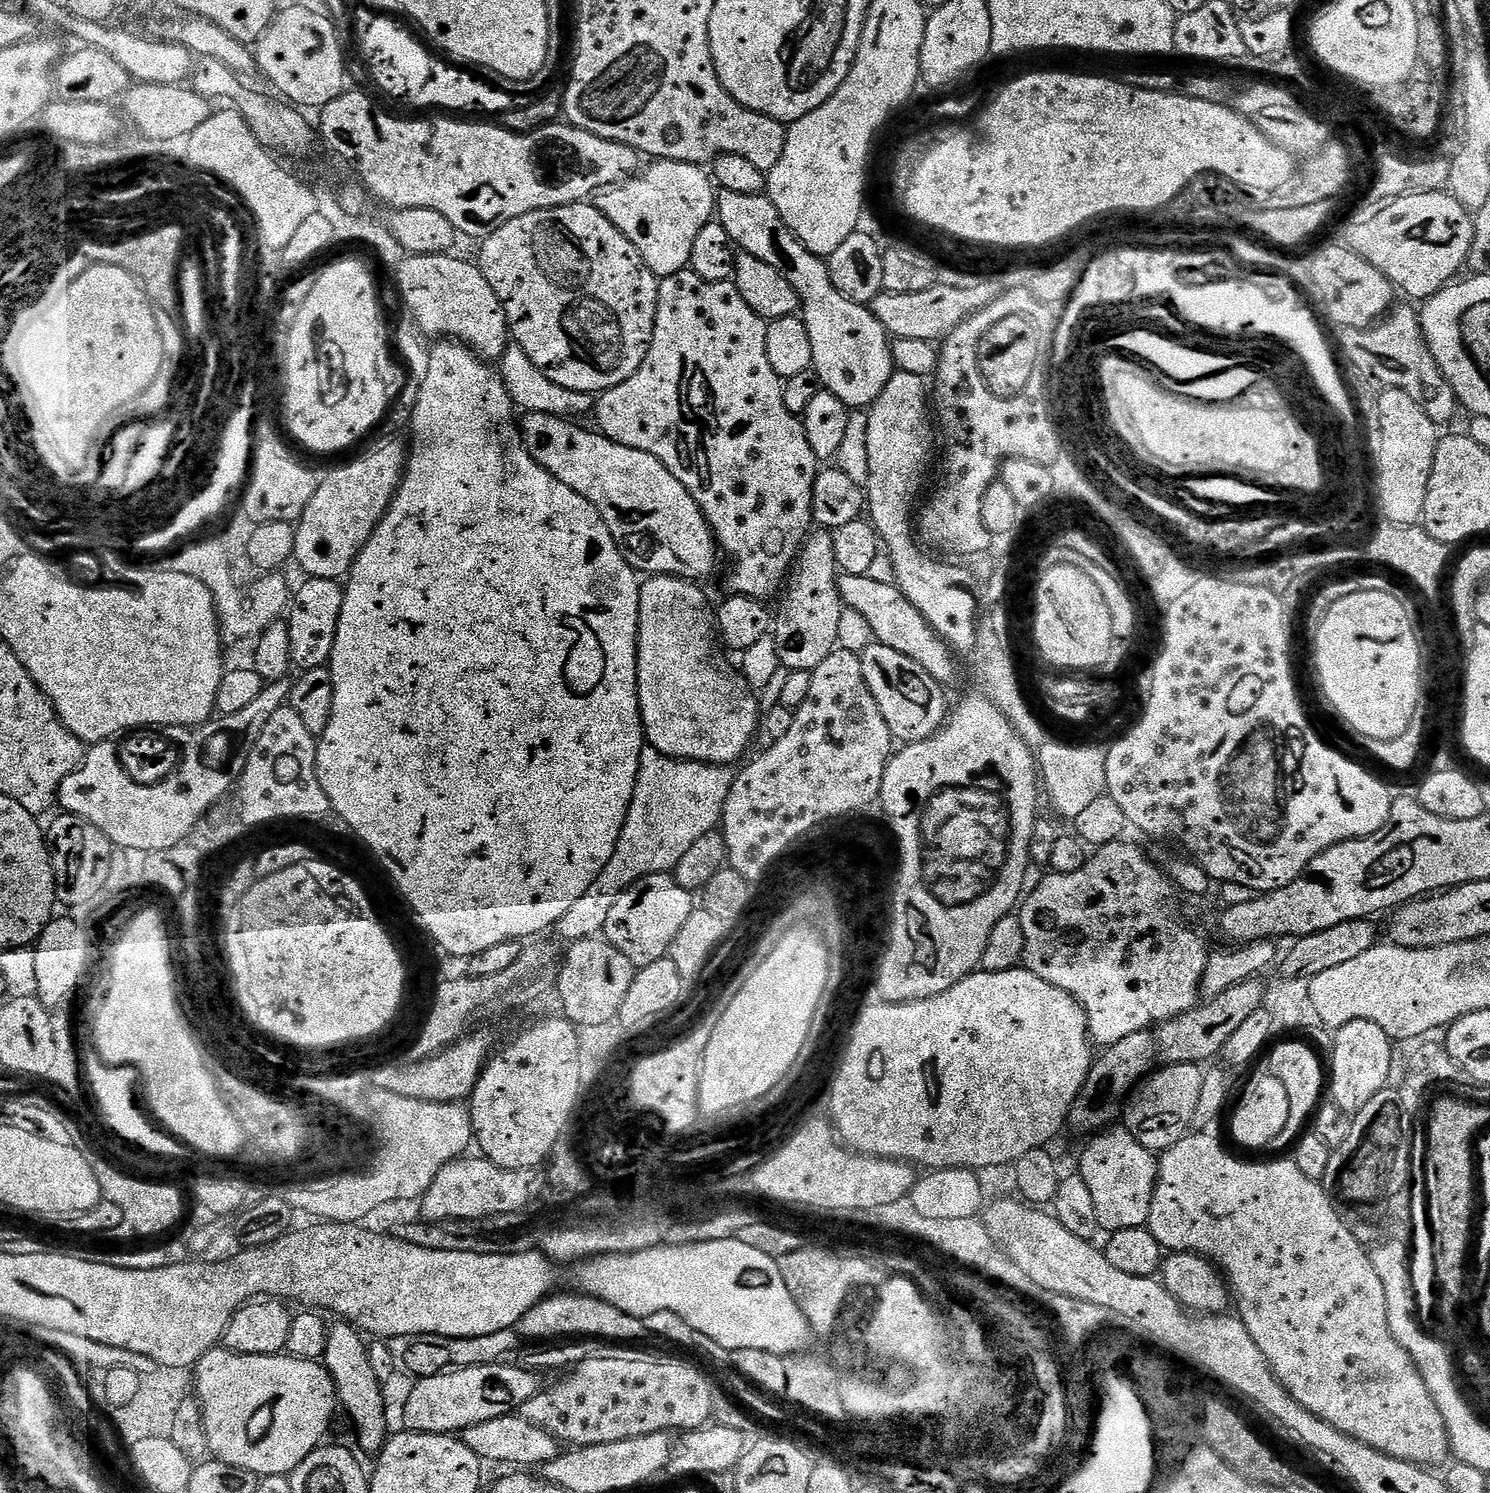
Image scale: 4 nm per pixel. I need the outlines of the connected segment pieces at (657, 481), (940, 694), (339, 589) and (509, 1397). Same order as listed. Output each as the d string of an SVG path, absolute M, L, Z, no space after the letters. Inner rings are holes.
M530 412L523 418L522 435L532 457L550 474L554 474L554 478L566 482L574 494L582 494L586 502L595 506L598 514L602 514L606 526L610 526L610 534L614 534L614 542L624 552L626 562L637 573L648 576L681 576L684 580L704 582L715 570L718 545L708 519L702 514L698 502L694 502L690 490L686 490L686 486L682 486L682 482L678 482L678 478L674 478L674 474L670 474L670 470L666 470L666 466L662 466L654 454L622 446L598 430L587 432L580 425L583 423L562 416Z
M875 642L860 653L860 661L862 678L866 678L866 686L870 686L870 694L874 694L874 702L878 702L882 718L886 718L886 726L890 726L893 741L901 745L922 742L944 727L950 715L945 689L930 678L918 662L906 658L906 654L898 654L898 650L890 650L890 646Z
M308 578L303 582L305 584L297 592L295 589L286 623L290 634L290 658L293 665L309 672L315 668L323 668L331 661L344 605L345 585L341 581L326 578Z
M508 1363L474 1365L417 1379L404 1404L403 1427L409 1432L460 1434L470 1426L478 1426L478 1422L490 1422L490 1418L519 1413L520 1407L530 1402L538 1390L537 1373Z

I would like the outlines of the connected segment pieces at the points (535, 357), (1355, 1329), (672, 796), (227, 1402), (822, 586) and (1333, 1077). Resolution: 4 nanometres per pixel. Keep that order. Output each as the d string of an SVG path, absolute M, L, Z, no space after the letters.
M581 202L579 204L567 204L557 208L546 210L534 210L530 214L522 214L522 218L514 218L506 222L506 226L498 226L494 234L483 237L480 248L480 260L478 267L480 273L490 282L490 290L498 294L502 306L506 310L508 319L508 330L515 347L526 350L526 358L550 378L550 382L558 382L558 386L566 386L566 390L578 390L589 394L599 394L626 382L634 370L642 366L646 354L650 350L650 342L654 338L654 326L656 325L656 307L658 306L658 290L660 280L646 266L646 262L638 254L634 242L610 222L600 211L596 209L595 203Z
M1189 1134L1184 1136L1174 1146L1170 1146L1159 1157L1158 1167L1156 1170L1156 1189L1152 1195L1152 1205L1150 1206L1150 1214L1148 1215L1148 1223L1146 1225L1150 1234L1154 1234L1154 1238L1158 1238L1161 1249L1165 1253L1171 1254L1174 1252L1192 1252L1195 1256L1205 1256L1206 1259L1212 1261L1217 1268L1220 1269L1230 1293L1231 1299L1234 1301L1235 1311L1238 1313L1238 1319L1246 1326L1246 1330L1250 1330L1250 1338L1254 1338L1254 1343L1258 1345L1258 1350L1262 1350L1262 1354L1266 1358L1266 1362L1270 1366L1270 1370L1278 1378L1278 1382L1286 1389L1294 1398L1294 1402L1302 1405L1310 1414L1314 1414L1342 1434L1352 1436L1358 1442L1362 1442L1366 1446L1370 1446L1374 1450L1378 1450L1382 1454L1386 1454L1390 1458L1396 1458L1402 1462L1410 1464L1418 1464L1421 1466L1436 1466L1432 1464L1440 1464L1444 1459L1449 1459L1450 1445L1448 1443L1448 1431L1444 1425L1442 1414L1438 1410L1438 1406L1434 1402L1434 1398L1430 1394L1430 1390L1426 1390L1426 1382L1422 1378L1422 1374L1418 1370L1416 1363L1410 1358L1410 1354L1406 1354L1406 1350L1394 1338L1394 1334L1390 1330L1390 1318L1386 1318L1386 1290L1382 1290L1382 1281L1378 1279L1378 1270L1374 1270L1374 1262L1372 1261L1369 1249L1361 1244L1355 1234L1355 1231L1349 1226L1346 1221L1340 1217L1341 1209L1338 1207L1337 1201L1333 1200L1329 1192L1324 1188L1323 1183L1319 1180L1311 1180L1306 1178L1306 1174L1302 1174L1302 1170L1298 1170L1295 1159L1280 1160L1284 1158L1272 1158L1269 1164L1247 1164L1244 1160L1235 1160L1218 1141L1212 1137L1212 1134Z
M650 746L642 750L634 798L614 850L614 858L598 874L594 886L562 914L558 931L561 941L575 942L599 937L610 915L610 906L632 884L659 872L671 873L682 862L686 850L706 834L717 831L724 818L726 798L736 781L736 772L727 764L703 764L675 760Z
M217 1346L207 1352L199 1364L194 1368L194 1396L199 1401L201 1414L204 1416L206 1438L208 1439L208 1451L215 1459L222 1462L230 1462L230 1466L242 1466L242 1470L250 1470L258 1477L288 1476L314 1451L321 1447L324 1435L332 1424L332 1415L338 1412L336 1398L336 1384L323 1363L314 1360L303 1360L300 1357L289 1354L277 1354L275 1356L243 1356L237 1352L229 1352L223 1346Z
M813 531L804 541L783 596L780 612L778 608L778 615L774 620L776 656L780 659L777 661L789 672L812 673L838 647L838 618L842 601L831 531Z
M1355 1020L1346 1026L1335 1029L1333 1054L1330 1057L1330 1092L1331 1103L1337 1105L1344 1114L1355 1114L1374 1098L1383 1088L1389 1087L1388 1075L1392 1072L1392 1037L1374 1026L1374 1022Z

